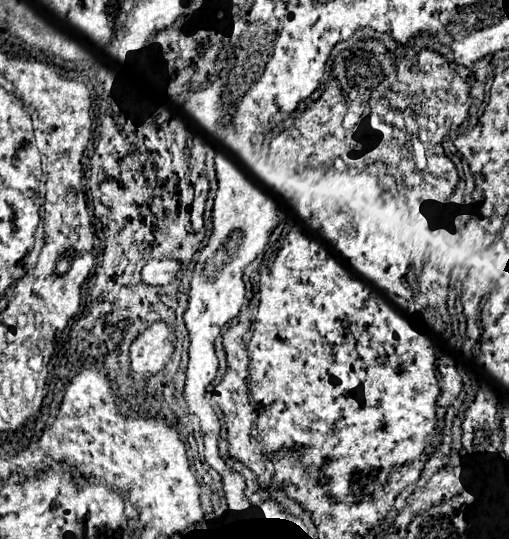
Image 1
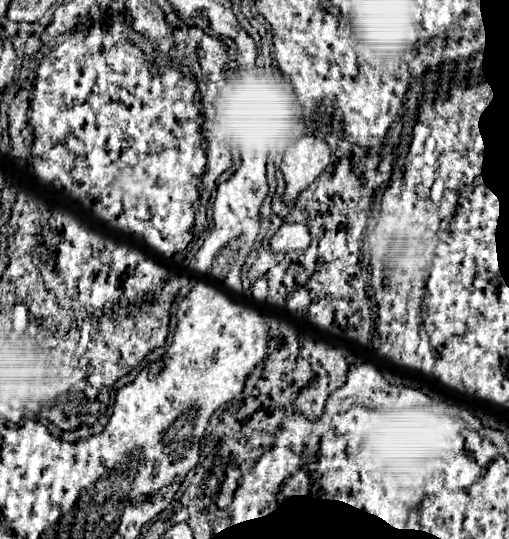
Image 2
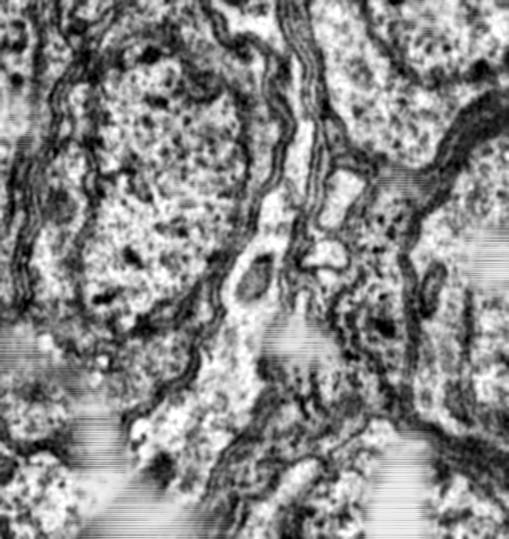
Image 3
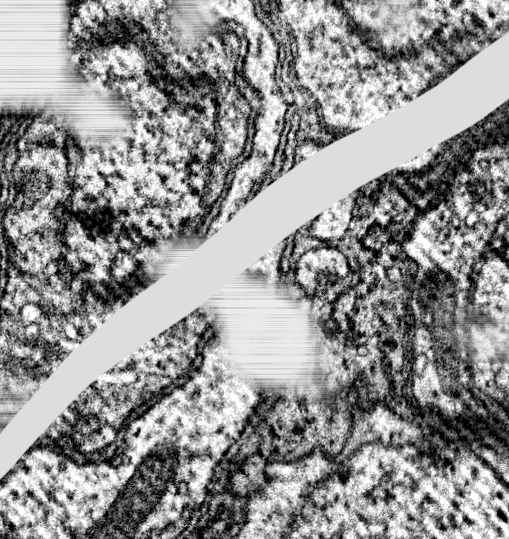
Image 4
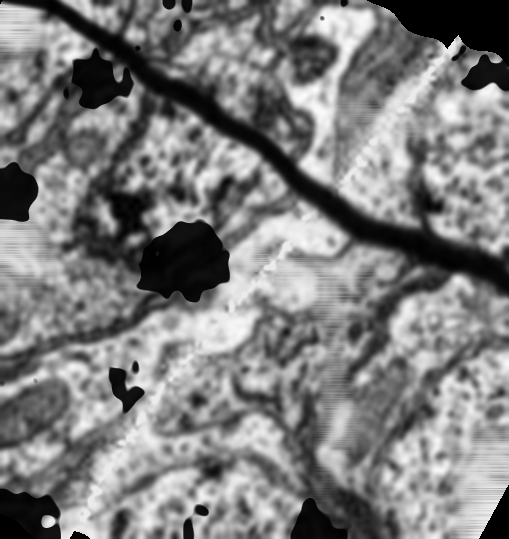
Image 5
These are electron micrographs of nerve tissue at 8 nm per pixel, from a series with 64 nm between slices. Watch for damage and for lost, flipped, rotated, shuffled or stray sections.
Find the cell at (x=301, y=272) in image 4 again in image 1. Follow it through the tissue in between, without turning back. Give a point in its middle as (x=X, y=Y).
(x=160, y=271)

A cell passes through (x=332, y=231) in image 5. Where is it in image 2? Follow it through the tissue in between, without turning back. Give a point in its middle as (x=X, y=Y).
(x=306, y=157)

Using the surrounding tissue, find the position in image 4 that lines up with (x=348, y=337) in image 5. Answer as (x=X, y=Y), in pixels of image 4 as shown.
(x=391, y=284)

